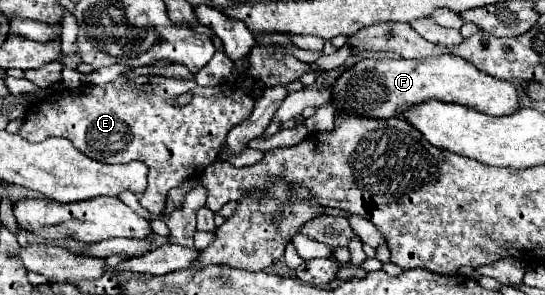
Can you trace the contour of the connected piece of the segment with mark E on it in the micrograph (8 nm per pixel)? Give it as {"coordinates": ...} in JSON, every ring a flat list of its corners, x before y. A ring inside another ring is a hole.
{"coordinates":[[118,76,114,82,104,86,84,84,74,90,64,90,60,94,52,94,40,102,36,102,32,108,28,108,26,118,18,134,26,138,28,142,42,142,48,136,64,136,78,148,82,154,86,154,92,160,98,162,110,162,110,164,126,164,132,160,142,160,148,164,148,188,144,194,138,196,140,204,158,216,164,210,166,194,170,188,180,186,188,178,198,178,208,164,216,160,216,154,220,152,226,134,238,124,250,118,254,110,254,98,250,98,238,84,220,84,214,88,202,88,196,86,192,80,174,80,164,76,138,76,138,78,126,78],[192,92,192,100,186,106,174,104,174,100,184,94]]}

